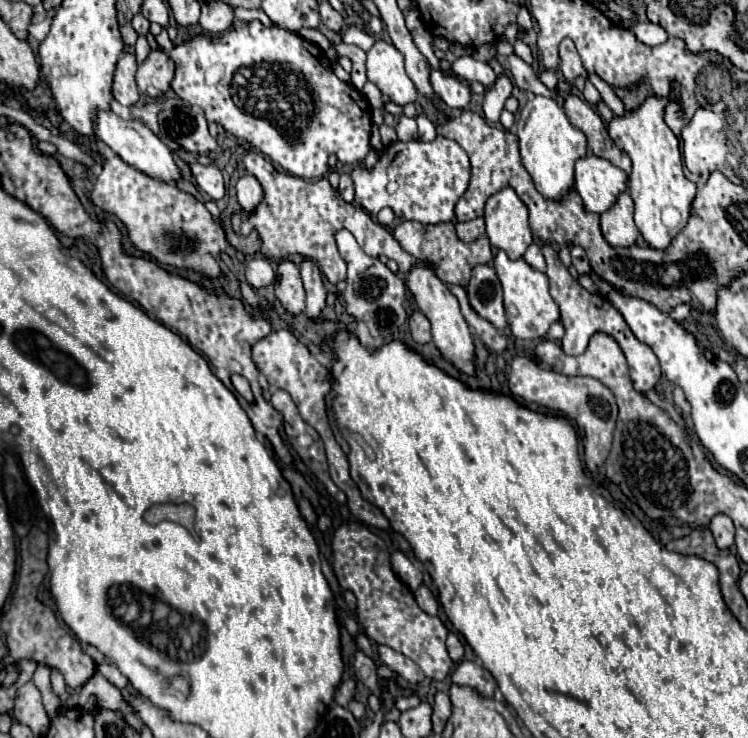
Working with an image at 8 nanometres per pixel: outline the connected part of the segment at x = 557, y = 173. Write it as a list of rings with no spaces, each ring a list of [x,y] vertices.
[[[532,96],[518,114],[516,136],[520,140],[520,156],[530,172],[538,192],[548,200],[562,200],[574,188],[574,162],[586,156],[586,136],[574,128],[554,98]]]

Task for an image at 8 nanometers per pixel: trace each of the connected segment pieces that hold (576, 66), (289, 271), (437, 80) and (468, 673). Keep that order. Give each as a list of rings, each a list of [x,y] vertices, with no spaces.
[[[564,38],[560,42],[560,60],[562,60],[560,70],[562,70],[562,74],[568,82],[574,82],[578,76],[586,76],[582,60],[580,60],[580,56],[576,52],[576,46],[570,38]]]
[[[282,260],[278,264],[278,284],[274,286],[274,294],[284,306],[286,312],[298,316],[304,312],[304,288],[300,280],[300,270],[290,260]]]
[[[432,70],[432,86],[436,90],[436,94],[450,106],[450,108],[466,108],[472,100],[472,90],[468,84],[454,80],[454,78],[446,78],[442,72]]]
[[[460,662],[452,672],[452,684],[470,686],[484,698],[492,698],[496,690],[496,680],[492,678],[492,674],[476,662]]]

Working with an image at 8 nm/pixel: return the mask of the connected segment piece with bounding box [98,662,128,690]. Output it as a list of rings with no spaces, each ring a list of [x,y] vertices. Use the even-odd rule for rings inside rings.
[[[102,662],[102,664],[98,664],[98,672],[100,672],[110,684],[114,684],[118,690],[122,690],[122,688],[128,686],[126,676],[122,676],[122,672],[120,672],[114,664],[110,664],[110,662]]]

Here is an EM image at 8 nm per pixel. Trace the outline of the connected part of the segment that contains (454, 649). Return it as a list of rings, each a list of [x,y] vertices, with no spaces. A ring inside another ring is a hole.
[[[448,632],[446,648],[448,648],[448,654],[450,654],[450,658],[452,658],[454,662],[459,661],[460,657],[464,656],[464,647],[454,632]]]

